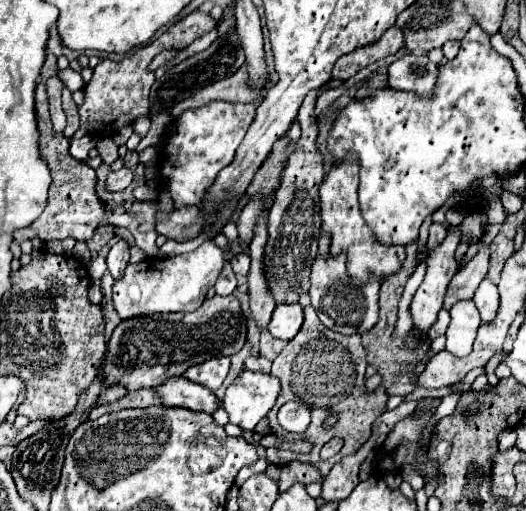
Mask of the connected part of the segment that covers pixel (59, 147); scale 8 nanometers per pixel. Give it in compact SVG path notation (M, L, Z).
M40 82L36 88L36 116L38 116L38 130L40 130L40 154L48 162L50 172L52 172L52 184L48 190L48 206L40 214L40 218L30 224L24 232L16 234L16 240L26 240L32 238L32 226L34 234L42 240L64 240L64 238L74 238L78 242L88 242L96 228L100 226L108 204L102 202L96 194L96 172L80 160L74 160L70 156L70 138L64 134L56 134L50 124L48 116L48 96L46 96L46 86Z

